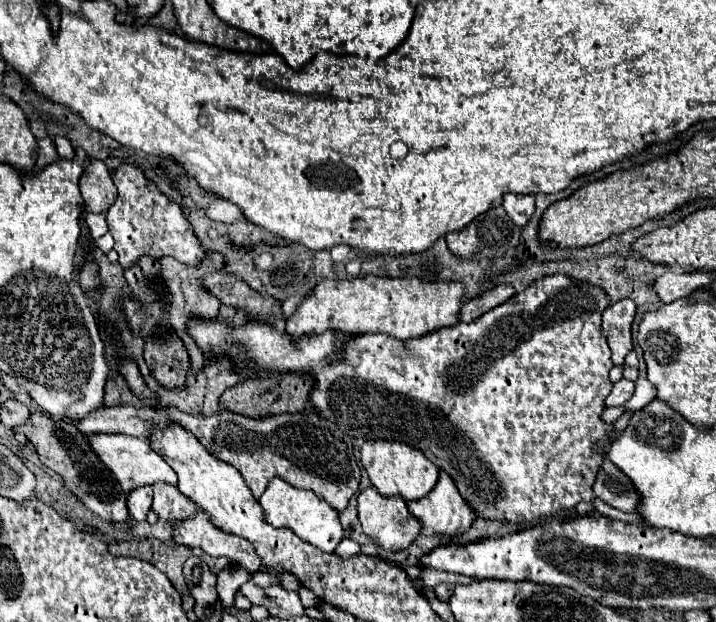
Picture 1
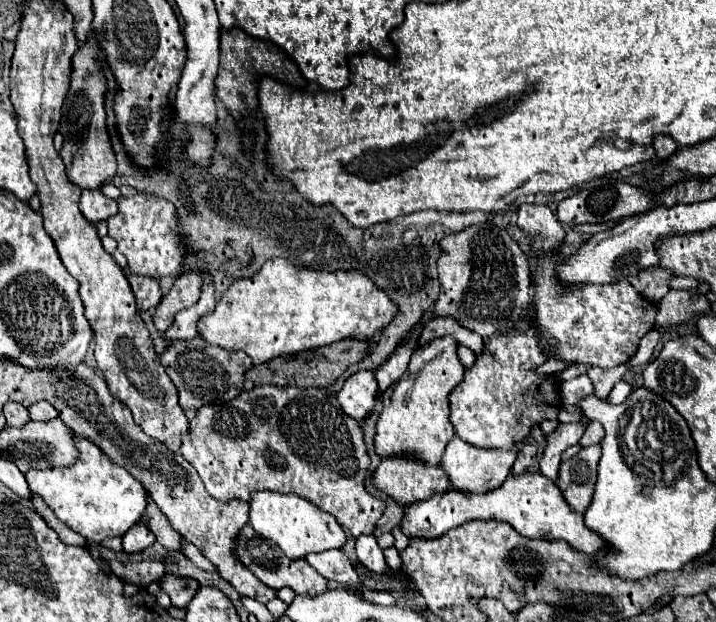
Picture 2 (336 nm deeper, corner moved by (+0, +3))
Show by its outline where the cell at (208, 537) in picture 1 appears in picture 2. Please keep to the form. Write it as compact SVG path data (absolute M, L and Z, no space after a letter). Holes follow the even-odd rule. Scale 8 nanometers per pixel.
M246 525L242 529L242 533L238 535L238 545L236 545L236 555L242 563L246 563L248 569L252 569L252 573L268 587L272 589L282 589L282 587L290 587L296 595L320 595L328 591L326 579L316 573L314 567L310 567L306 561L290 561L280 549L278 545L274 545L272 541L266 541L264 537L258 537L258 533Z

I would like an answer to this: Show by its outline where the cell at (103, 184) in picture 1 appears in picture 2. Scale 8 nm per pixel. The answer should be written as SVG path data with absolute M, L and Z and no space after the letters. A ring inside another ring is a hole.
M84 189L80 199L80 211L90 223L98 223L98 221L108 221L108 217L112 217L118 211L118 205L114 199L104 197L102 191Z

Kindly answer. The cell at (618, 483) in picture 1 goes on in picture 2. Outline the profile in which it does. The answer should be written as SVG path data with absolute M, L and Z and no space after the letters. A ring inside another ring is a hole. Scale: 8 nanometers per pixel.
M592 445L584 447L576 457L560 465L556 485L562 491L568 505L578 513L584 513L586 505L590 505L598 461L600 461L600 445Z

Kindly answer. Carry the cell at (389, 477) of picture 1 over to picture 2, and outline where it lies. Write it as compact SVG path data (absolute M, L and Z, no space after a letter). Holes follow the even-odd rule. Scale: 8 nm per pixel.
M438 337L412 353L406 373L382 395L382 413L374 439L378 455L414 455L426 465L436 465L442 459L446 445L454 437L448 395L466 371L456 353L458 345L454 337Z

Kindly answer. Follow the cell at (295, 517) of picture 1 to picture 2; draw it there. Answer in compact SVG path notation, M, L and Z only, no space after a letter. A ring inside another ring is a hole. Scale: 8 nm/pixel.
M256 491L250 501L250 525L264 539L274 541L290 559L304 559L308 553L320 553L328 549L340 549L346 543L346 535L338 521L298 495L282 495L274 491Z

